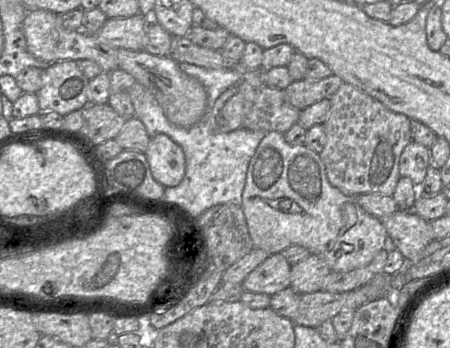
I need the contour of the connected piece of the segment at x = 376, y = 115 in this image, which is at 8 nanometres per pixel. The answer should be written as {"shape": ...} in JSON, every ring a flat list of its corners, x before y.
{"shape":[[343,83,331,96,330,101,330,111,323,123,326,143,319,154,325,165,329,182,346,195,358,196,377,193,393,196,400,178,399,160,401,154,412,141,410,119,404,114,391,111,377,99,348,83]]}

